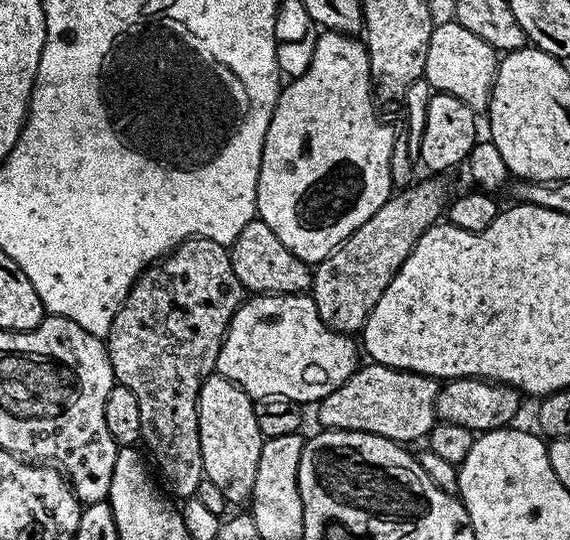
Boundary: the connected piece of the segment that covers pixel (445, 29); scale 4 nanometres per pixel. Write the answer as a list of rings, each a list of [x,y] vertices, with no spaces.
[[[455,22],[437,23],[430,34],[430,46],[426,50],[426,70],[424,79],[432,90],[445,92],[470,106],[480,114],[487,109],[492,100],[492,87],[496,81],[498,53],[478,34],[470,34],[466,26]]]

